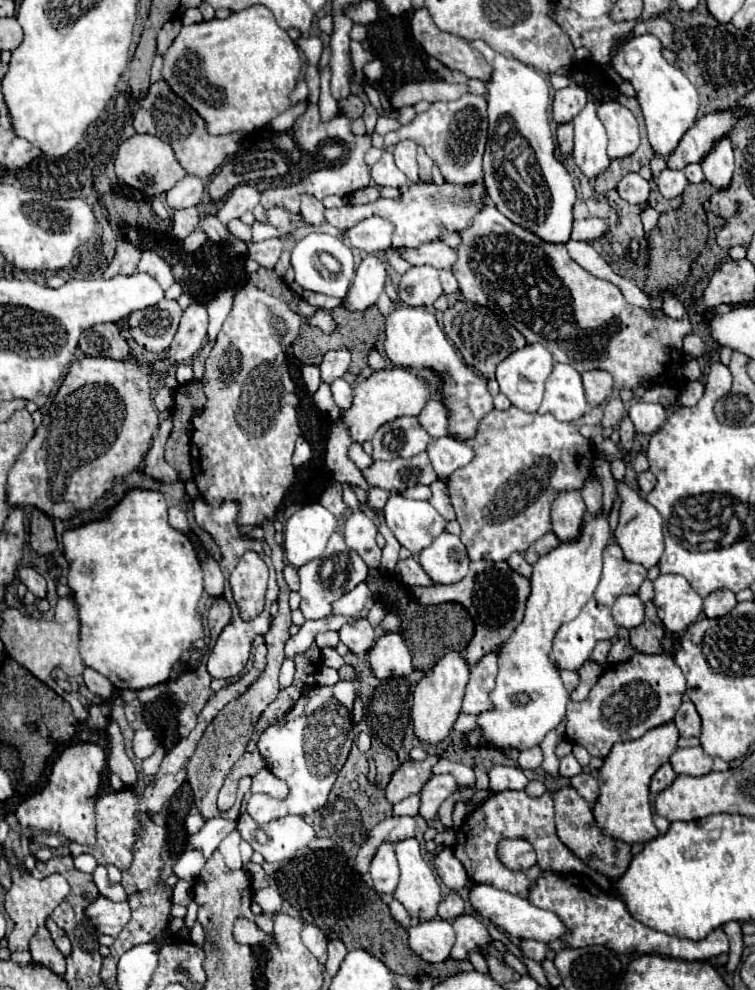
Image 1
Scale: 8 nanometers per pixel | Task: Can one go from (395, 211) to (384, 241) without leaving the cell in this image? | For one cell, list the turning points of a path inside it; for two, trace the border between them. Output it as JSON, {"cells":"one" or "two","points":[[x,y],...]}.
{"cells":"two","points":[[326,222],[338,226],[342,232],[347,232],[356,226],[357,223],[371,217],[388,219],[395,226],[393,247]]}

